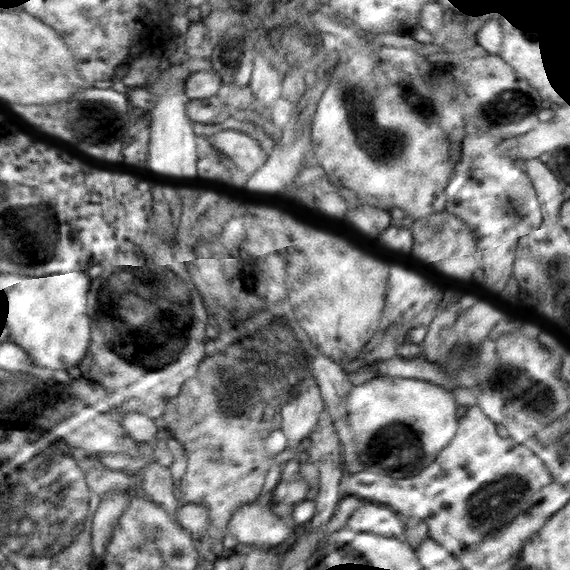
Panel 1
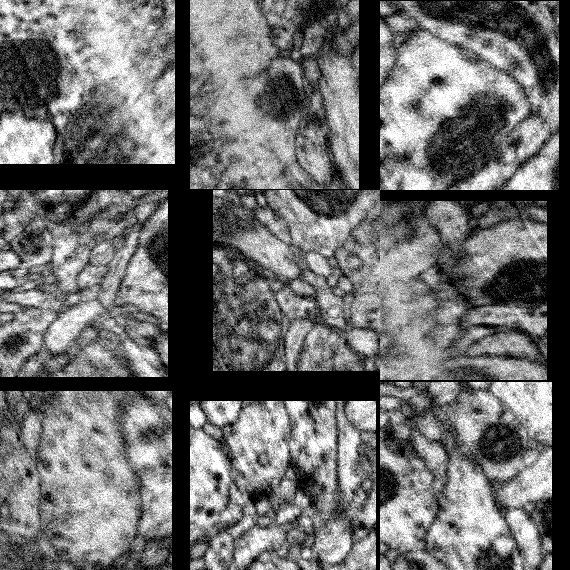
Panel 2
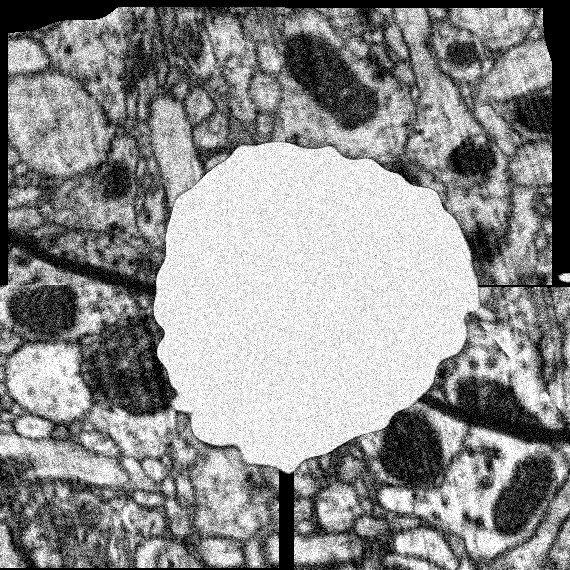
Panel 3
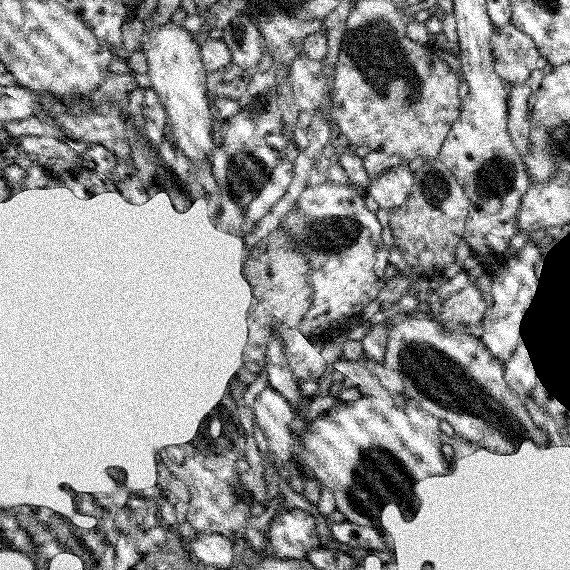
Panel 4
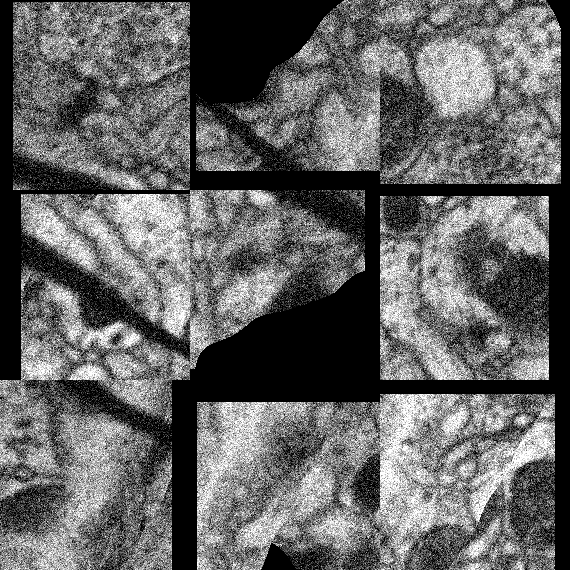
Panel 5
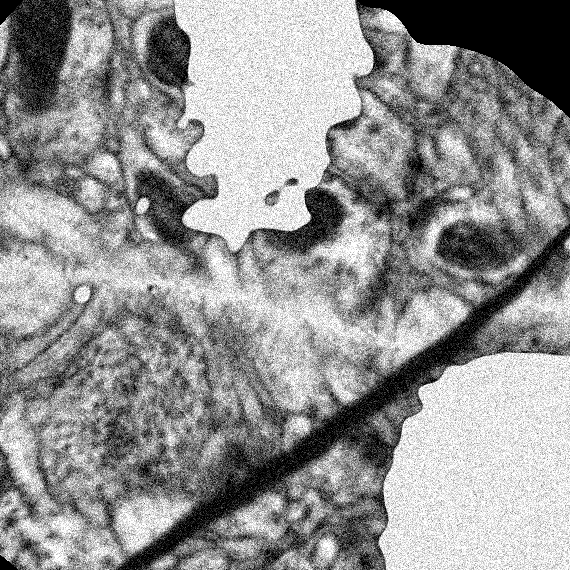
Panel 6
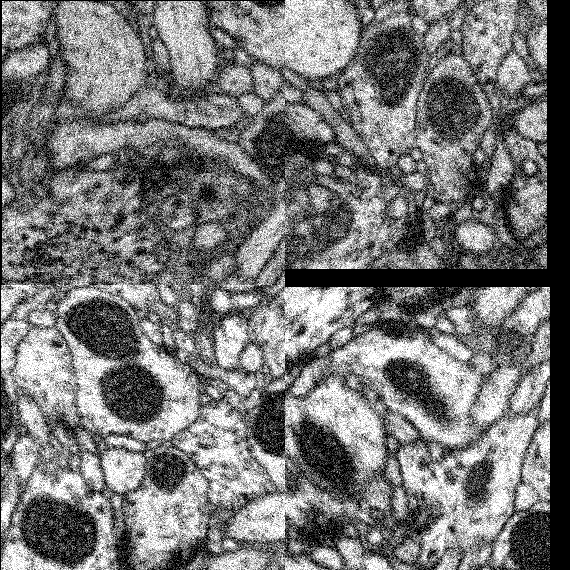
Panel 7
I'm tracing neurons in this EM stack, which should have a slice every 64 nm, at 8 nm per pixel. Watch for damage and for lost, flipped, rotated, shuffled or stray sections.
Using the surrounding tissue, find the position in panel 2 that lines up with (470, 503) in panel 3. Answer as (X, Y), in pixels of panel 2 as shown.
(396, 137)

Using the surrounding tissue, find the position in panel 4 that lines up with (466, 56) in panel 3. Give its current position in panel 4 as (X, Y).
(517, 60)

